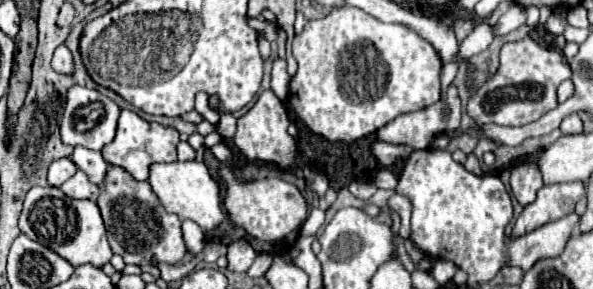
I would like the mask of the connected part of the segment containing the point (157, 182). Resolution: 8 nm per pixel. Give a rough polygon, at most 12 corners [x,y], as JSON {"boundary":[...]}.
{"boundary":[[204,162],[152,164],[166,212],[202,230],[222,218],[220,186]]}

